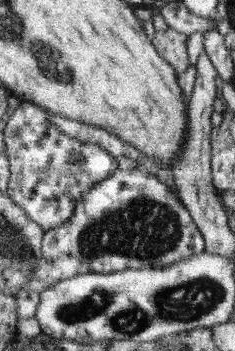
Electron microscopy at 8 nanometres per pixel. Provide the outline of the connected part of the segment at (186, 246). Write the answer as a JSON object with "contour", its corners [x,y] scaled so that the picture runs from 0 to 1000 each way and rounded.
{"contour":[[[600,481],[498,484],[464,510],[362,547],[353,570],[323,578],[311,615],[294,621],[285,638],[187,658],[174,692],[183,732],[157,746],[149,778],[132,783],[123,806],[106,806],[106,823],[170,835],[264,798],[328,783],[711,761],[779,738],[851,726],[872,701],[881,689],[868,670],[834,647],[830,630],[762,570],[762,558],[689,524],[672,501]]]}

